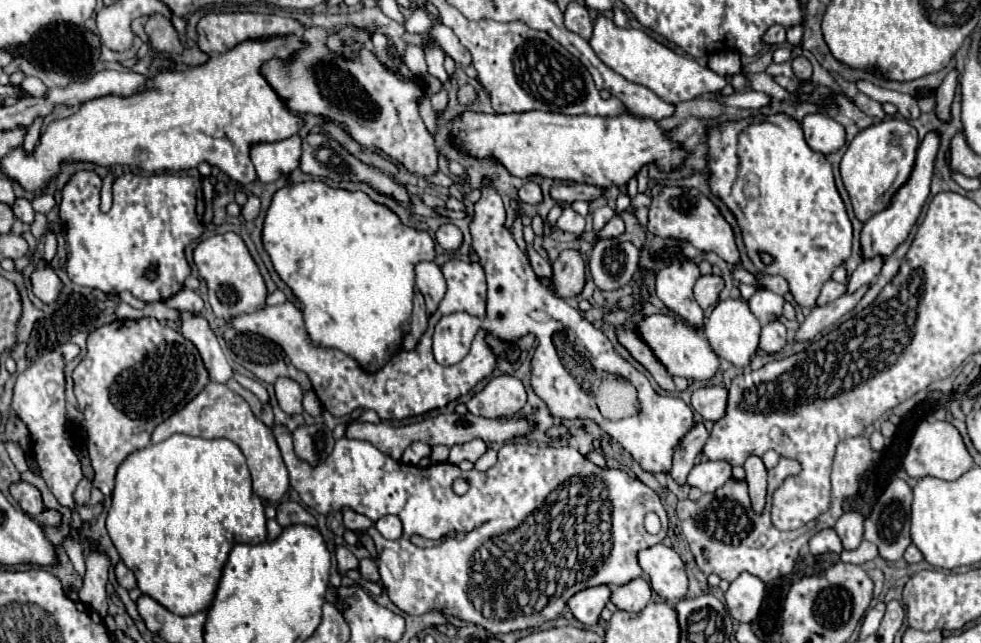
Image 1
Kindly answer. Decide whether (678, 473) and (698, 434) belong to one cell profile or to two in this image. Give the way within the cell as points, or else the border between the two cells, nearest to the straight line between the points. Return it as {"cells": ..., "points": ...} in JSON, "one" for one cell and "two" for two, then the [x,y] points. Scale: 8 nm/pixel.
{"cells":"one","points":[[681,470],[691,437]]}

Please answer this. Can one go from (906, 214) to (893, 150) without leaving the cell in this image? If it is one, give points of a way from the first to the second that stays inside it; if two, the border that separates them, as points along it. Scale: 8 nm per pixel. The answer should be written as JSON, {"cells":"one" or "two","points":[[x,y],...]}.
{"cells":"two","points":[[868,221],[881,211],[887,210],[887,207],[891,206],[895,193],[903,185],[906,185],[907,181],[911,178],[920,142]]}

